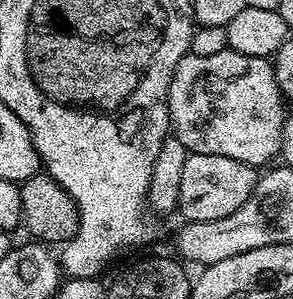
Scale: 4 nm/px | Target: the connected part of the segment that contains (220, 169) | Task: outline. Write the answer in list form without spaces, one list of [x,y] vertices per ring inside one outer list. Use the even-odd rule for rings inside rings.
[[[190,153],[187,163],[183,163],[183,176],[179,186],[179,213],[185,221],[210,221],[223,219],[231,215],[231,211],[239,211],[243,203],[257,186],[258,170],[247,163],[239,163],[239,159],[227,159],[227,155],[199,155]]]

